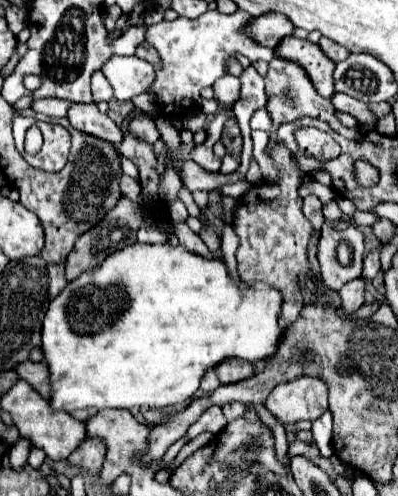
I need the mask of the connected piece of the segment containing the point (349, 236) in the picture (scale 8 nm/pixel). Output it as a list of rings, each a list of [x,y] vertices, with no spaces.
[[[323,223],[317,251],[323,283],[329,289],[341,289],[347,281],[359,277],[363,251],[363,235],[355,227],[335,231],[329,223]]]

